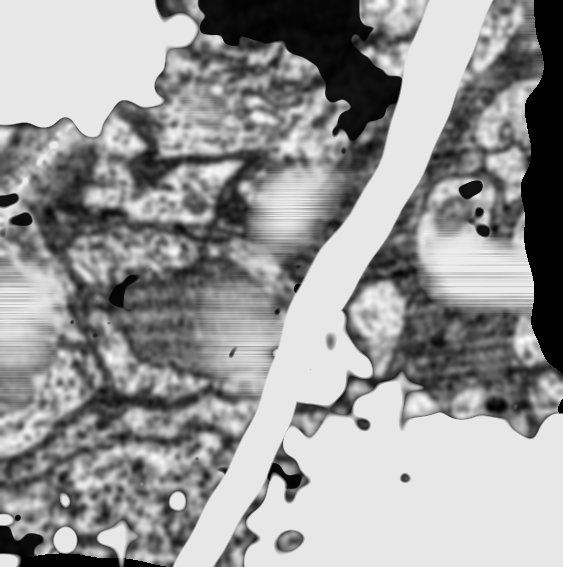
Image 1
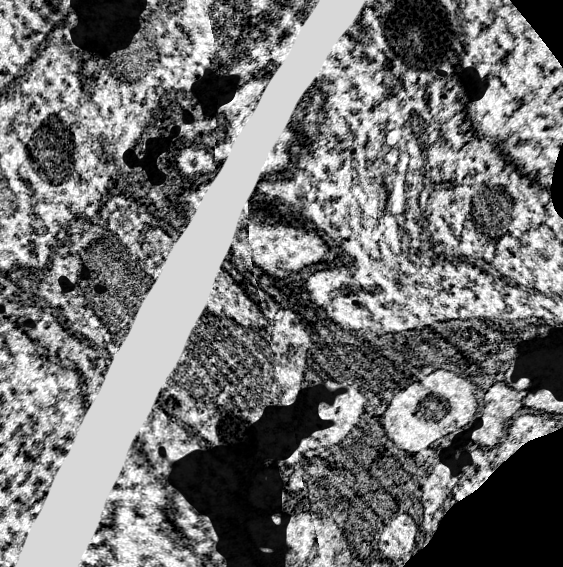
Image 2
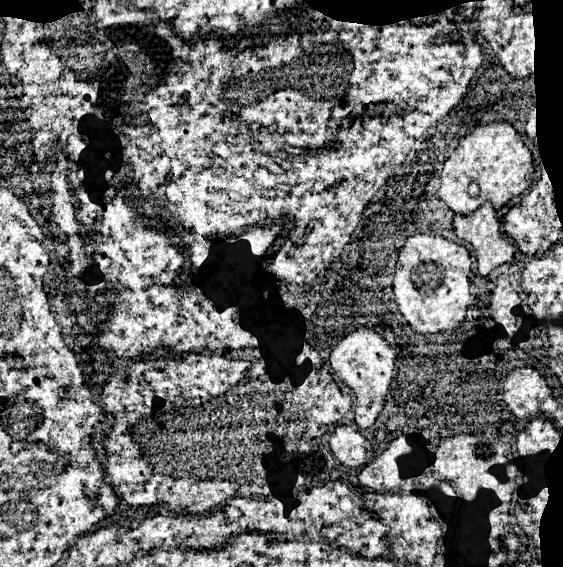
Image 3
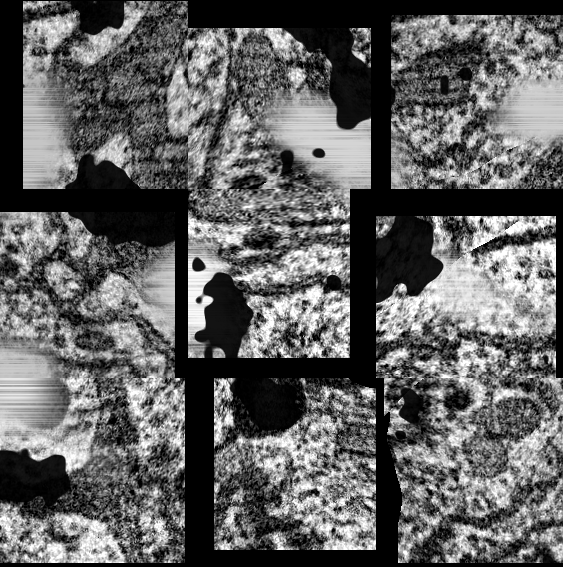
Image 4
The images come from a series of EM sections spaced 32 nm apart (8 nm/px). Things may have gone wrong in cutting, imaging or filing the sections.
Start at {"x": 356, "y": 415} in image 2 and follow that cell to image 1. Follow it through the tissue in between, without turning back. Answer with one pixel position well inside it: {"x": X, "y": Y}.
{"x": 378, "y": 313}

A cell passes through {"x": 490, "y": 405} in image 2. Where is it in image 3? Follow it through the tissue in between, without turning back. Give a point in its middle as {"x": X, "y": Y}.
{"x": 484, "y": 230}

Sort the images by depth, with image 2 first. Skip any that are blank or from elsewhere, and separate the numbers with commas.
2, 1, 3, 4

